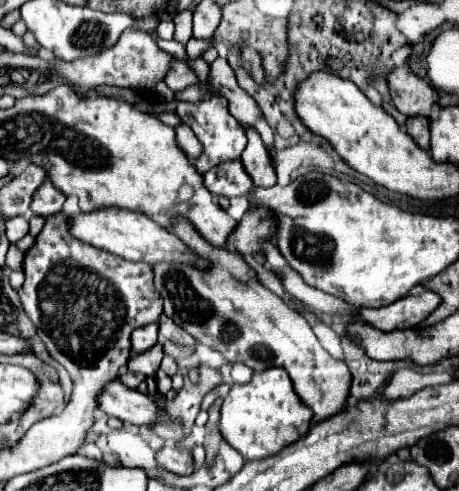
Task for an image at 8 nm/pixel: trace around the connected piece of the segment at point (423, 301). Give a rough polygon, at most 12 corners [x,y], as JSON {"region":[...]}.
{"region":[[407,295],[359,317],[379,329],[409,329],[439,305],[439,295]]}

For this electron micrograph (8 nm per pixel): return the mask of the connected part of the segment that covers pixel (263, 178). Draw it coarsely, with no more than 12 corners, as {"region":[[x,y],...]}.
{"region":[[255,129],[241,163],[255,187],[273,187],[277,173],[269,149]]}

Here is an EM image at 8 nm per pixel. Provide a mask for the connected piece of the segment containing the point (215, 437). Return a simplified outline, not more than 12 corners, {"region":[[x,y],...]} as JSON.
{"region":[[223,399],[214,401],[205,425],[205,463],[219,453],[221,436],[217,425]]}

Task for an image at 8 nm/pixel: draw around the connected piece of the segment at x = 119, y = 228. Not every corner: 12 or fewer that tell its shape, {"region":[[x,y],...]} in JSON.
{"region":[[99,207],[67,219],[75,239],[127,261],[195,263],[147,215]]}

